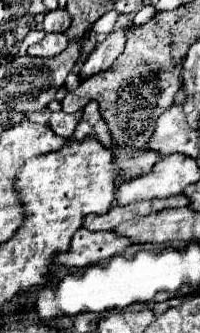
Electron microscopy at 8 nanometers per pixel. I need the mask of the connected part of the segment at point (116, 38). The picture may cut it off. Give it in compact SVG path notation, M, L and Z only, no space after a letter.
M123 30L107 34L107 40L101 42L91 52L87 62L83 64L81 72L85 72L85 78L89 78L91 74L99 74L103 70L109 70L113 66L113 62L117 60L117 56L123 52L123 46L125 46L125 32Z

